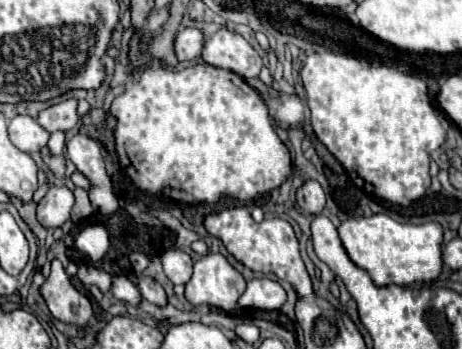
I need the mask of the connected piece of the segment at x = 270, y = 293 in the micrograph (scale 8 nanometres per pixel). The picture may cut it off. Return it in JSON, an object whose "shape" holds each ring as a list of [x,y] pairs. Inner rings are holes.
{"shape":[[[259,278],[247,282],[245,292],[239,298],[239,308],[257,308],[257,310],[279,310],[287,300],[285,290],[279,282],[269,278]]]}

